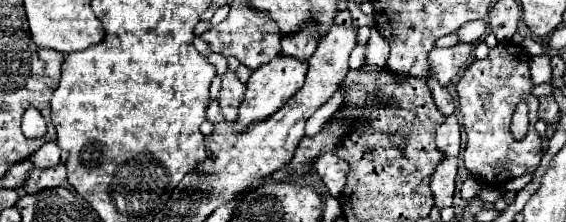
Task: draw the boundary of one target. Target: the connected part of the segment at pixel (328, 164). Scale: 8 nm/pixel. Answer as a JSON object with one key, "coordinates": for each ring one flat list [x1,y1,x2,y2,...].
{"coordinates":[[321,153,315,159,315,171,327,185,329,193,333,197,339,197,345,185,345,177,349,173,349,165,343,159,339,159,335,153]]}

